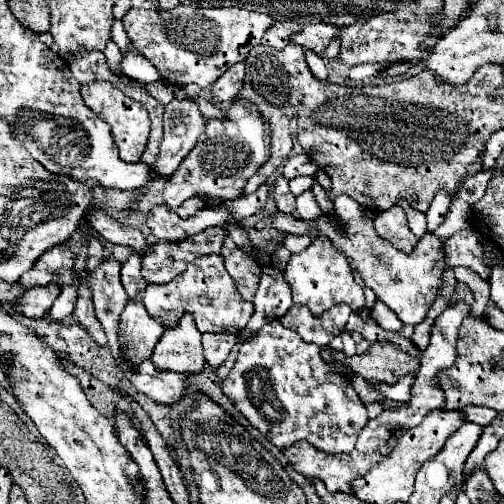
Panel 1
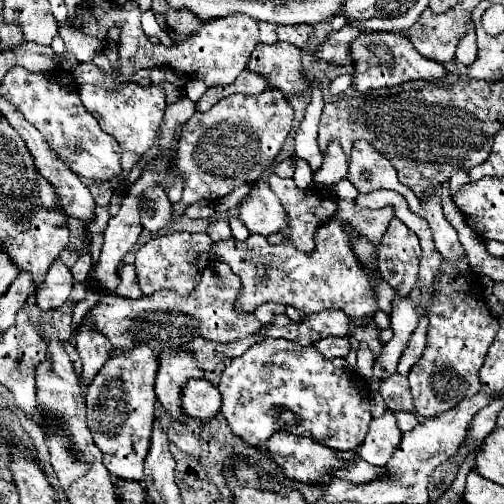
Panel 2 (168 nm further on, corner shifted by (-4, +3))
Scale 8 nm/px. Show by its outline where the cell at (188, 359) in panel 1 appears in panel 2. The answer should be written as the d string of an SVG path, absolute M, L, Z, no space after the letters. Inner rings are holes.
M183 348L161 352L163 360L159 364L155 392L157 392L157 400L161 402L161 406L177 422L185 422L185 412L181 408L183 386L191 378L203 378L203 370L197 368L197 360L191 356L193 354L189 354Z

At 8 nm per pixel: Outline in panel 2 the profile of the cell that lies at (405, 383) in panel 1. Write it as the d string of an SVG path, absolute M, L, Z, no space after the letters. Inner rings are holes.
M375 190L371 194L359 194L357 206L361 208L393 206L395 216L419 238L419 244L421 244L419 306L429 318L429 332L427 332L427 346L421 358L411 368L407 378L411 384L415 412L425 418L443 414L451 410L453 406L457 406L459 400L471 398L473 394L481 390L477 372L483 366L483 360L487 356L491 342L495 340L499 322L491 316L491 312L485 306L483 284L479 282L479 278L471 278L475 274L461 274L451 262L443 260L443 256L437 252L433 244L429 224L407 208L405 198L399 198L399 194L391 190Z

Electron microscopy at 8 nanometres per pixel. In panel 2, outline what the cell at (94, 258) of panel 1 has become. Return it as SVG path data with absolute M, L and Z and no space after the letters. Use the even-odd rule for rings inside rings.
M83 254L83 256L75 262L75 266L71 268L73 280L75 280L75 282L83 282L83 280L87 278L89 270L91 270L91 256L89 256L89 254Z

